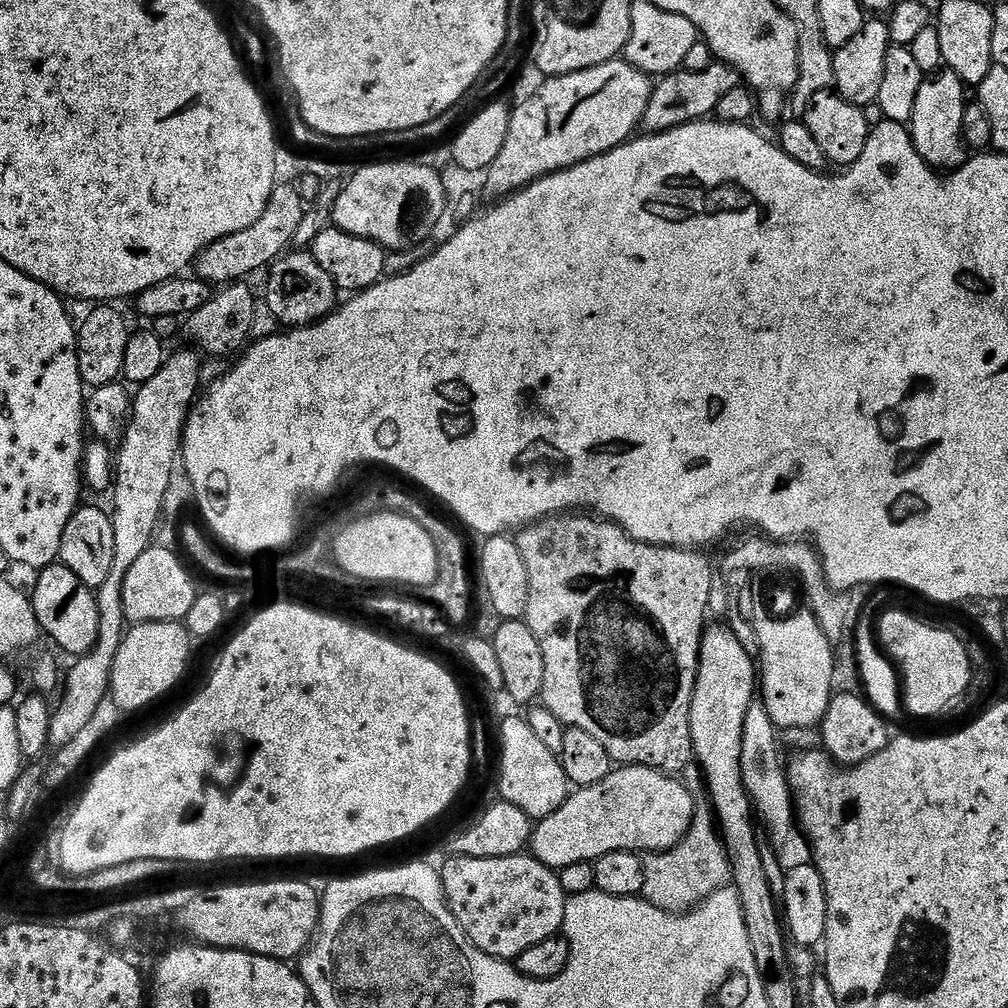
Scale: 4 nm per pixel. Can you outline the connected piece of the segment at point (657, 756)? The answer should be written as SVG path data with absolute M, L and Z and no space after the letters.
M560 514L555 517L554 522L529 524L515 537L515 542L524 556L530 578L530 602L526 622L530 630L534 630L534 638L538 638L538 646L542 646L542 654L546 658L546 678L540 691L543 707L548 708L550 714L554 714L554 718L558 718L565 726L586 730L586 734L598 738L598 742L606 746L606 754L610 754L610 758L617 765L637 764L643 768L656 768L659 772L680 774L680 771L694 760L690 706L700 665L700 639L706 631L704 619L710 616L708 603L714 564L704 557L703 551L659 548L657 544L644 544L641 540L629 536L619 524L603 518L593 518L588 514Z

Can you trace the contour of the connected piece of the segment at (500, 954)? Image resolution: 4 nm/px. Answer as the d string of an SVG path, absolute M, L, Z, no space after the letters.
M531 854L506 858L452 856L439 873L448 909L482 954L515 962L530 946L561 935L565 927L566 897L559 875Z

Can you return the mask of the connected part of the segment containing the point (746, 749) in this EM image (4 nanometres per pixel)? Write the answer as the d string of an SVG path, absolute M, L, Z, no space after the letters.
M753 702L746 714L746 726L742 726L742 778L752 797L752 806L759 823L768 831L773 845L792 836L797 827L796 809L792 803L792 787L788 785L785 761L780 761L780 744L776 741L778 729L763 703Z

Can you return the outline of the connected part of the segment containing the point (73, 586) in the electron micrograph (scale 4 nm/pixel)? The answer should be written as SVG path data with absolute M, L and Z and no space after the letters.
M59 562L48 568L39 569L40 577L30 595L34 614L40 623L40 631L48 636L64 652L69 652L72 658L85 656L98 642L98 602L95 591L87 588L64 564Z

